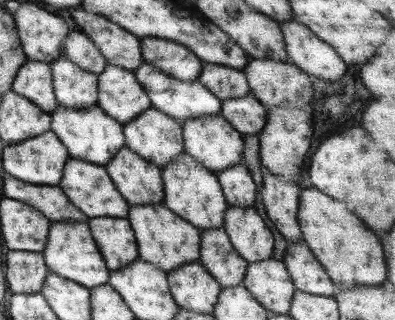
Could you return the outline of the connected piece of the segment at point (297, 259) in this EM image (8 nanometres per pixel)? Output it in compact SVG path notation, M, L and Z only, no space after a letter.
M302 241L287 244L282 263L296 290L317 296L333 297L336 287L311 256L309 247Z

